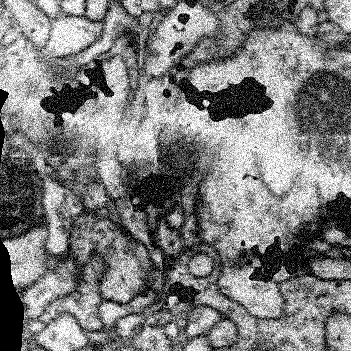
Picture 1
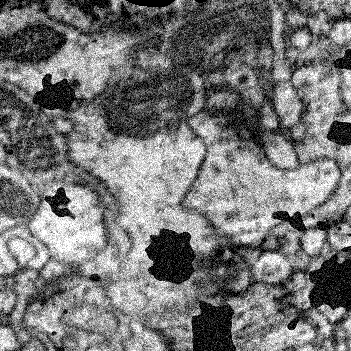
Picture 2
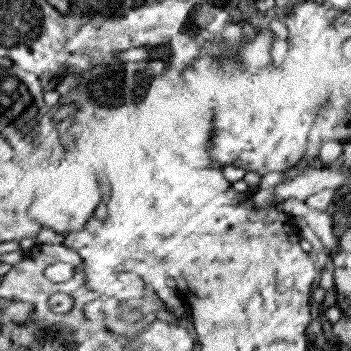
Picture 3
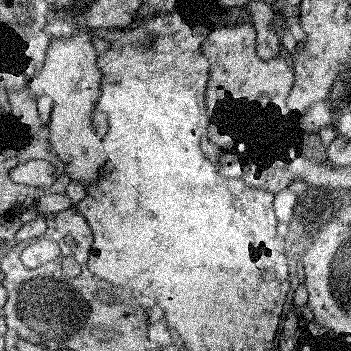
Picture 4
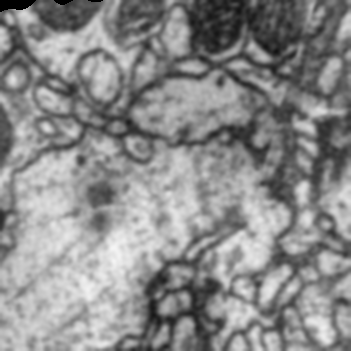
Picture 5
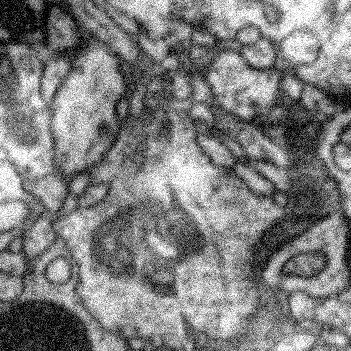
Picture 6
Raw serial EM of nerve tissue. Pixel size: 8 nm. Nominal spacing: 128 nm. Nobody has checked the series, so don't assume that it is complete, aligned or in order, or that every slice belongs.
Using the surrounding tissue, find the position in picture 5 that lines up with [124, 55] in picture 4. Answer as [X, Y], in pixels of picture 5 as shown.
[222, 146]

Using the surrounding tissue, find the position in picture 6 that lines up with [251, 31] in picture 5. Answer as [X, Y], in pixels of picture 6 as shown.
[19, 41]

